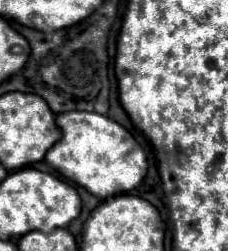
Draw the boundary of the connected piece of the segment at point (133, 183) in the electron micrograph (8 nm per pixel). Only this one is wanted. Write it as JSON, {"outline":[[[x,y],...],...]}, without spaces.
{"outline":[[[68,111],[56,115],[56,125],[62,133],[60,141],[46,153],[46,163],[72,183],[84,187],[92,195],[106,199],[136,189],[148,173],[148,155],[140,143],[114,119],[88,113]]]}

